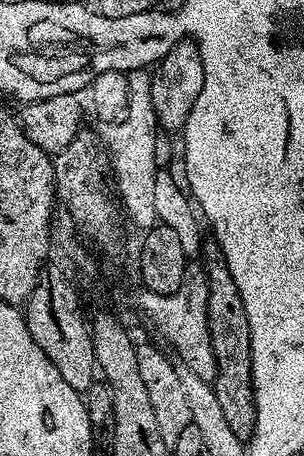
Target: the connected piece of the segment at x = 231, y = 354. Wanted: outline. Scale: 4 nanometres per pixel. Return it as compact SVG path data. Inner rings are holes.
M208 240L200 247L199 257L204 257L202 273L208 280L208 327L210 346L214 348L216 379L213 380L214 396L226 415L226 424L237 440L251 439L256 423L256 401L252 387L252 349L250 348L250 320L246 320L246 308L238 292L238 284L230 276L226 256L214 240Z

